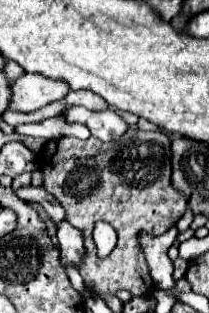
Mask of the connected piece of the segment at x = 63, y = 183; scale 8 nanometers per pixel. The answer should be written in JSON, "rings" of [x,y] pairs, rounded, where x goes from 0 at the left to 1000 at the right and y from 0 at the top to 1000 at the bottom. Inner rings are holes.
{"rings":[[[646,406],[589,431],[569,450],[483,457],[464,438],[426,438],[416,450],[359,444],[359,438],[292,438],[225,450],[196,495],[177,502],[187,540],[206,553],[206,597],[301,655],[321,681],[321,706],[397,738],[397,783],[407,783],[407,821],[388,834],[378,872],[407,904],[450,936],[488,942],[522,936],[550,942],[565,927],[598,923],[636,949],[694,949],[722,942],[742,911],[713,879],[713,853],[694,834],[694,815],[675,789],[656,783],[665,738],[770,751],[809,738],[837,706],[885,681],[895,636],[818,597],[818,457],[809,438],[780,419],[646,419]],[[464,706],[512,706],[560,738],[560,789],[531,802],[522,821],[474,827],[455,808],[445,776],[445,719]]]}

